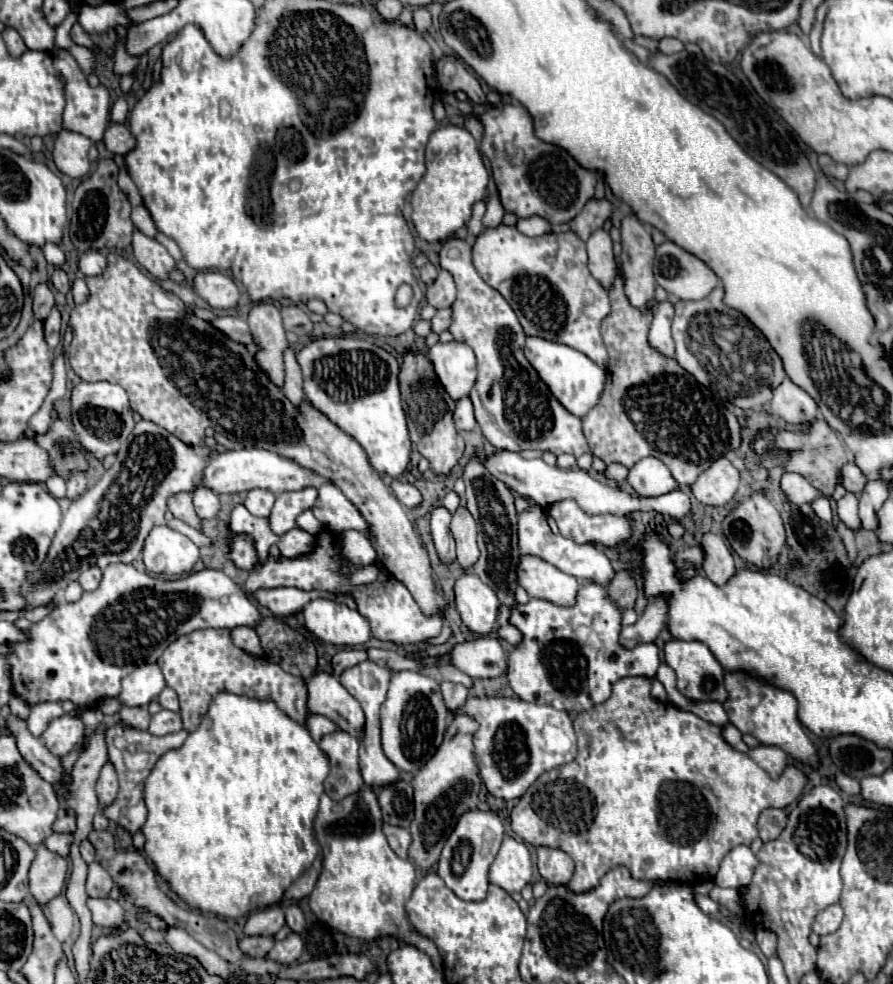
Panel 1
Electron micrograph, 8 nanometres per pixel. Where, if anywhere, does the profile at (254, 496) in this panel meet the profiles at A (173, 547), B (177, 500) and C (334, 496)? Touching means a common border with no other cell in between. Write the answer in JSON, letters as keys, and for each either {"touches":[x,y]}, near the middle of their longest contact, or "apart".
{"A":"apart","B":"apart","C":"apart"}

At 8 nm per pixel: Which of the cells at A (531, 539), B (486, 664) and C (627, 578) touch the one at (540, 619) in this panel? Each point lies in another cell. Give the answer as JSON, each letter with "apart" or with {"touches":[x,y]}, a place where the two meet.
{"A":{"touches":[596,583]},"B":{"touches":[507,661]},"C":{"touches":[612,601]}}

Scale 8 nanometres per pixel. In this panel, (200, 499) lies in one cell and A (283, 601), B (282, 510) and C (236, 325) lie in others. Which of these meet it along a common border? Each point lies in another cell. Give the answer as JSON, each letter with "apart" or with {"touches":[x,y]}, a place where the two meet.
{"A":"apart","B":"apart","C":"apart"}

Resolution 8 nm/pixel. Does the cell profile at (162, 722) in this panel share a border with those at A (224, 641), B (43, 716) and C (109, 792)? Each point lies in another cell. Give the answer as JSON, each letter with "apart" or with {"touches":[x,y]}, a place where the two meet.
{"A":{"touches":[181,719]},"B":"apart","C":"apart"}

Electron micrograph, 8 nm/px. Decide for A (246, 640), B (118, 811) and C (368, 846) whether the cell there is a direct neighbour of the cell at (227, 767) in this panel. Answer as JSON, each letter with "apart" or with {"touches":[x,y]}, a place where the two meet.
{"A":"apart","B":{"touches":[151,772]},"C":{"touches":[313,826]}}

